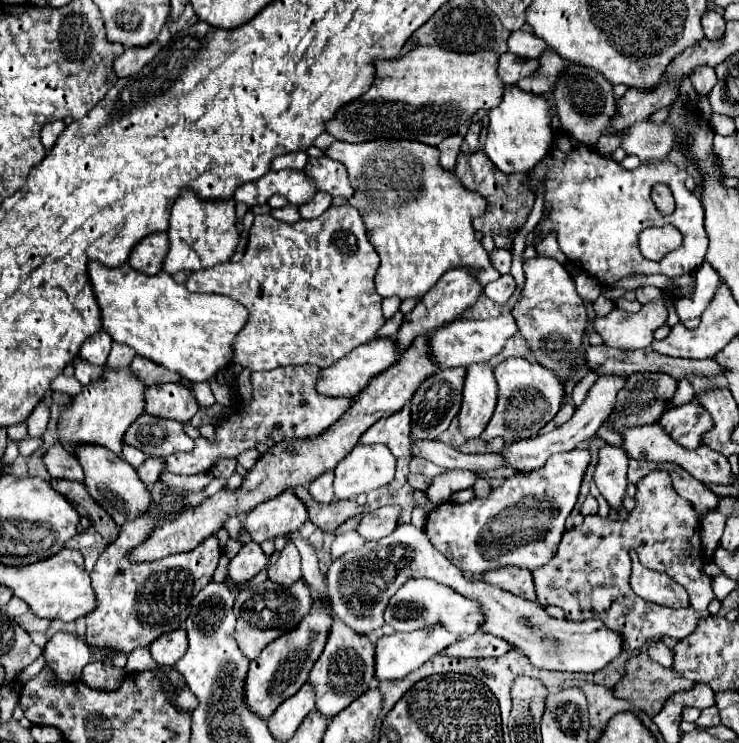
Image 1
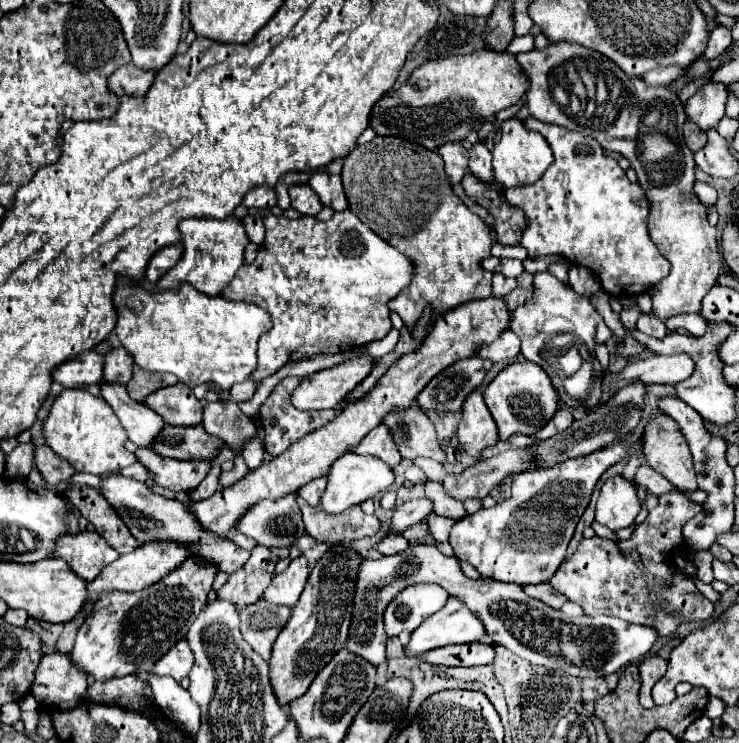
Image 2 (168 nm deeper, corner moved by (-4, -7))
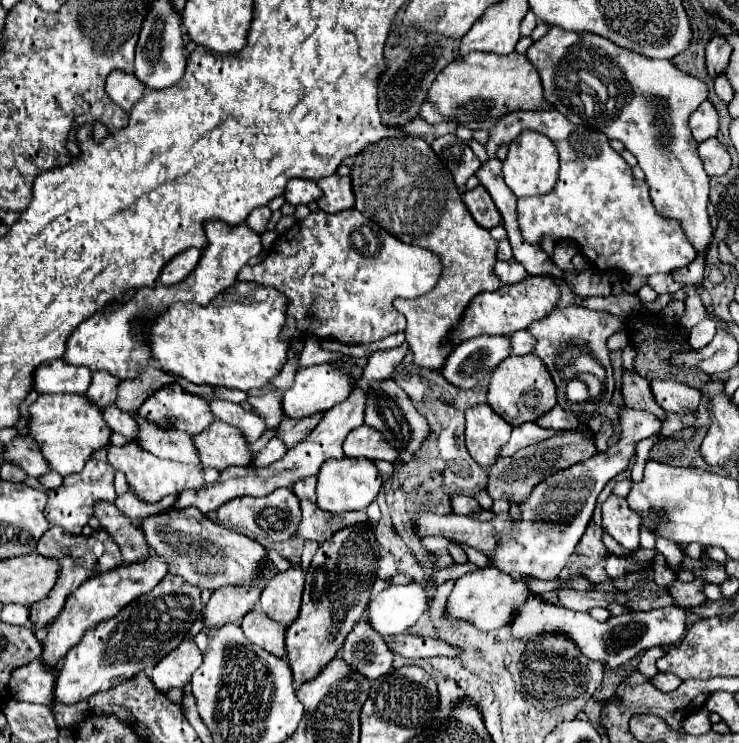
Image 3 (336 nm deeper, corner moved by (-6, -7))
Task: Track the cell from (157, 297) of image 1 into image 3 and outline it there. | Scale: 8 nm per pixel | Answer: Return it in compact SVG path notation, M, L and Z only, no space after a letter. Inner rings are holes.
M236 282L234 286L220 292L208 306L200 306L194 302L172 304L170 310L154 318L154 324L148 324L146 330L146 340L150 342L154 360L158 360L164 370L174 372L194 384L226 386L242 392L252 392L266 386L270 378L276 376L288 362L290 340L280 340L280 332L286 324L288 300L282 296L282 292L274 288L264 288L264 296L260 298L258 288L258 284Z

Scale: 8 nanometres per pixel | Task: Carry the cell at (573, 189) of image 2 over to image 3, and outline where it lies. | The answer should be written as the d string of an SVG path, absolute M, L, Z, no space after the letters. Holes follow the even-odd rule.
M534 110L515 111L502 116L496 124L490 126L488 140L484 144L490 159L496 158L496 152L500 146L508 146L518 138L518 134L528 128L534 132L540 132L548 136L558 154L560 154L560 178L554 188L554 192L542 196L542 198L522 198L518 200L518 224L522 230L522 236L526 242L540 244L540 238L544 234L550 234L554 242L558 240L572 240L584 250L586 258L596 266L598 270L608 270L610 266L616 266L628 276L652 276L660 272L672 272L676 268L682 268L690 264L696 258L694 246L690 240L686 240L686 234L682 232L680 224L676 220L666 220L658 214L654 208L648 184L644 180L636 180L632 174L632 168L626 164L626 160L610 148L606 134L600 130L592 130L582 124L572 124L566 116L562 116L558 110Z

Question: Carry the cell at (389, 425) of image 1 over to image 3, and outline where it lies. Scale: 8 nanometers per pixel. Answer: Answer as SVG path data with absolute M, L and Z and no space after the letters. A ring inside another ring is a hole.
M362 424L360 428L354 428L354 432L346 436L344 454L348 458L368 458L368 460L378 458L378 460L388 460L388 462L398 460L398 452L390 448L386 438L378 430L366 424Z

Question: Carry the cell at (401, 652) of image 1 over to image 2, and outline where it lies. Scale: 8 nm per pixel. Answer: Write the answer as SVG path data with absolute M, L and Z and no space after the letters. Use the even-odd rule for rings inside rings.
M450 598L448 604L432 614L420 628L410 636L410 642L404 646L404 656L418 658L430 650L452 644L470 644L486 636L480 620L456 598Z

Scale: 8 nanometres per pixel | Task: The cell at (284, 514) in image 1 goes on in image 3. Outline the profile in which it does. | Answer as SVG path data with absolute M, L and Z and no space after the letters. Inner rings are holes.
M278 488L268 496L262 498L254 498L254 496L240 496L234 500L228 500L226 504L222 504L216 510L218 522L220 524L230 524L234 528L240 528L242 532L254 536L254 538L270 538L274 542L280 540L288 540L294 536L298 524L300 524L300 500L294 496L294 492L290 488Z

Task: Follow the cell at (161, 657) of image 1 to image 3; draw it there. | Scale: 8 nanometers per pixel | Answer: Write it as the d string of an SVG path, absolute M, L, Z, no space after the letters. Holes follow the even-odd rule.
M182 640L182 644L178 648L174 648L174 652L170 652L170 656L164 656L152 672L152 682L154 688L162 694L166 694L170 688L184 688L190 678L192 672L202 664L202 652L200 648L194 644L194 640Z

